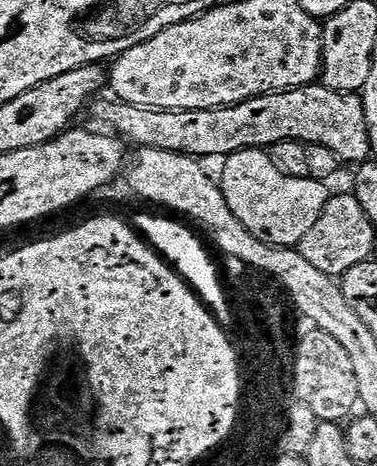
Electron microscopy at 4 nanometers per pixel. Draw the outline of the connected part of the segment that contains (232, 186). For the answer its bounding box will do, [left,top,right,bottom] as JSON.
[220,148,332,246]

